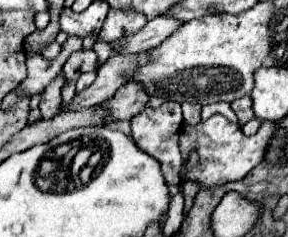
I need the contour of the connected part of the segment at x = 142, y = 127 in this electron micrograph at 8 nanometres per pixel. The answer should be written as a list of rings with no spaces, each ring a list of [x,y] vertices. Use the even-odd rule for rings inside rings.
[[[166,101],[156,109],[142,109],[138,115],[132,117],[132,139],[134,143],[162,165],[162,175],[170,185],[180,185],[180,167],[182,167],[182,155],[178,147],[178,131],[184,123],[180,103]]]

